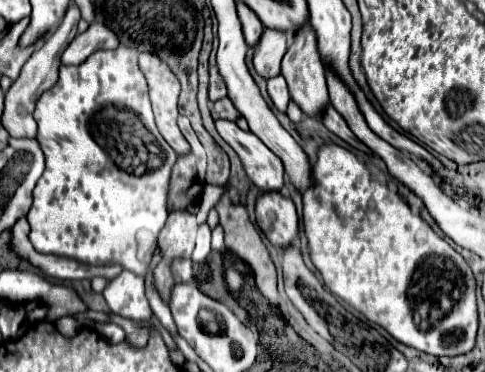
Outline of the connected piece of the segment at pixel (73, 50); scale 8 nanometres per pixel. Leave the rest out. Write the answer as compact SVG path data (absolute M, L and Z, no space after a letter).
M92 23L84 33L76 35L74 41L64 49L60 65L80 65L94 51L116 49L116 47L118 47L118 37L114 37L114 33L106 25Z

